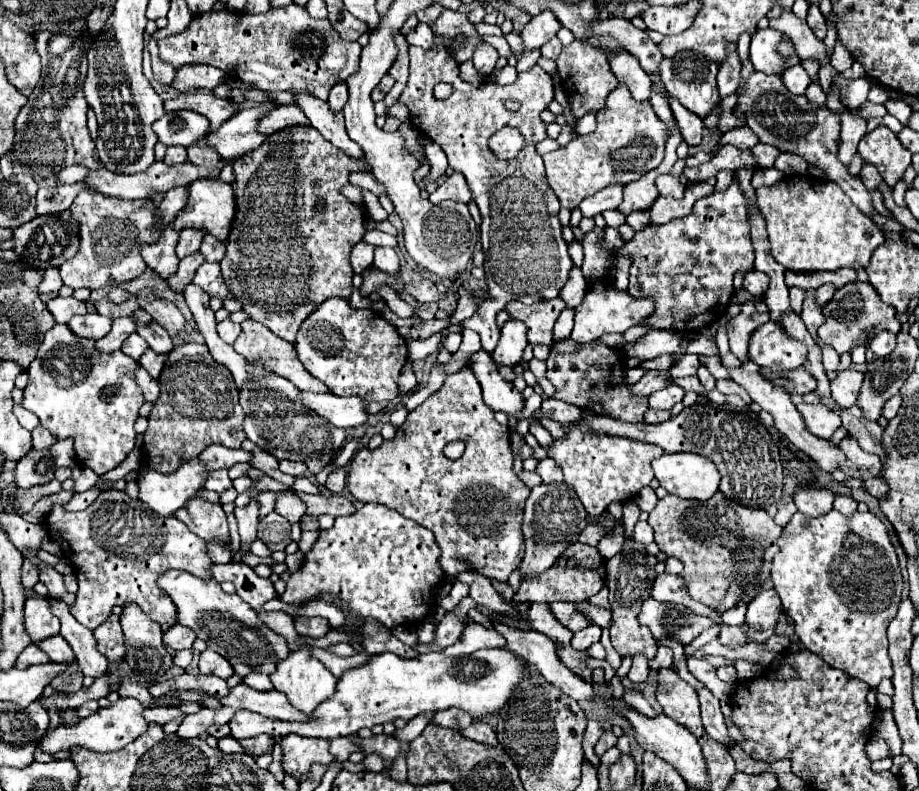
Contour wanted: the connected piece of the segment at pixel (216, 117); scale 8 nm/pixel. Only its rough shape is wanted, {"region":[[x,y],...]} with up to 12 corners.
{"region":[[187,93],[165,101],[165,111],[205,115],[217,131],[237,113],[231,99]]}

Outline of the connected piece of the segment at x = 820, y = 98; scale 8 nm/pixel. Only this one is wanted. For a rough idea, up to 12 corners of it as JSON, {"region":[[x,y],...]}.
{"region":[[813,81],[807,87],[807,99],[825,105],[825,93],[821,83]]}

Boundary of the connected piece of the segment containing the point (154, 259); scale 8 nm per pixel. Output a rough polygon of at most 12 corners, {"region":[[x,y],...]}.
{"region":[[161,227],[159,239],[141,247],[149,269],[161,279],[175,275],[179,233]]}

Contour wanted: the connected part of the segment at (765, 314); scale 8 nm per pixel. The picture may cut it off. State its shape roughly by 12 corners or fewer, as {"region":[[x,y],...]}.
{"region":[[745,301],[729,319],[731,351],[747,361],[751,333],[769,321],[763,301]]}

